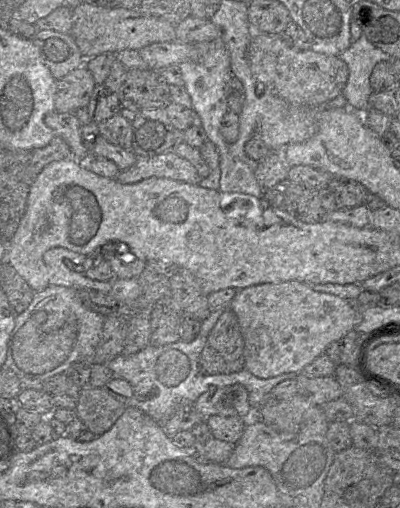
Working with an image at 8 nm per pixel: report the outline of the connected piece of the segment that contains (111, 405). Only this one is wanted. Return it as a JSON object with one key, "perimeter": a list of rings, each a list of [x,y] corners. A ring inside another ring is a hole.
{"perimeter":[[[104,388],[80,390],[76,416],[96,436],[108,431],[127,406],[117,401]]]}

